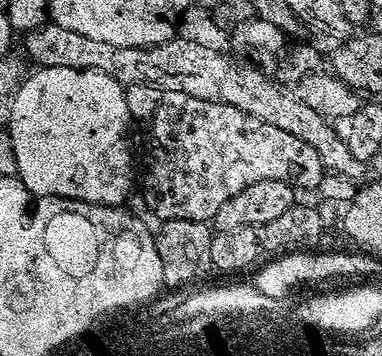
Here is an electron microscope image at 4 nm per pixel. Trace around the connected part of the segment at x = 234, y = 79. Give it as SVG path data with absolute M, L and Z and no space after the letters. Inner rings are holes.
M45 21L41 27L27 32L23 36L24 51L36 62L37 68L57 67L58 69L82 69L106 73L114 77L125 88L130 85L150 85L167 91L181 91L190 97L198 97L215 103L234 105L266 125L274 125L285 133L292 133L310 145L324 162L331 174L345 175L353 181L360 181L366 170L366 164L358 161L350 153L349 142L343 134L335 131L333 124L324 119L310 105L298 101L291 91L284 90L275 78L267 79L256 67L247 67L244 63L235 63L227 59L220 51L207 47L204 43L195 43L192 39L167 39L153 47L127 47L110 45L107 41L93 41L82 33L62 29L62 25Z

